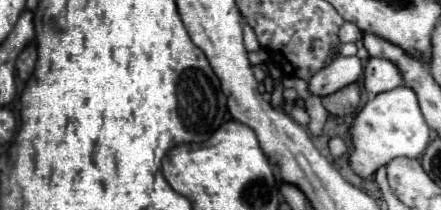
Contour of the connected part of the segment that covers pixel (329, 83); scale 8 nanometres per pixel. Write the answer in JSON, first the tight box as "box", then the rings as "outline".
{"box":[308,57,362,97],"outline":[[[336,57],[330,65],[320,69],[308,81],[308,91],[318,97],[328,97],[338,89],[358,81],[362,73],[362,61],[358,57]]]}

